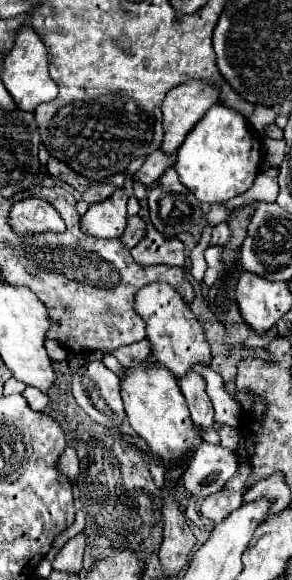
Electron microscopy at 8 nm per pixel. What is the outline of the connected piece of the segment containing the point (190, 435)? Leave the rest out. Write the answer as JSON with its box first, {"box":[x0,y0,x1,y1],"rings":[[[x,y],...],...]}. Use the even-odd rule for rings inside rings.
{"box":[120,365,202,461],"rings":[[[122,365],[120,395],[124,401],[124,413],[132,429],[142,439],[146,439],[150,449],[160,455],[162,461],[188,461],[190,453],[202,443],[202,437],[190,419],[186,399],[178,387],[178,379],[164,365]]]}

